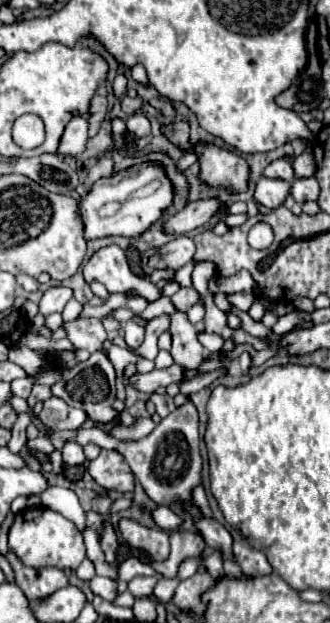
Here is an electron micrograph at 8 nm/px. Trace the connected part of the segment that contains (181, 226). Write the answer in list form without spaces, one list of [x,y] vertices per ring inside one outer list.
[[[217,197],[197,199],[193,203],[189,203],[185,209],[181,209],[177,215],[173,215],[165,223],[165,231],[175,233],[175,235],[195,233],[199,227],[207,225],[211,221],[211,217],[215,217],[215,213],[219,209],[219,203],[221,201]]]

